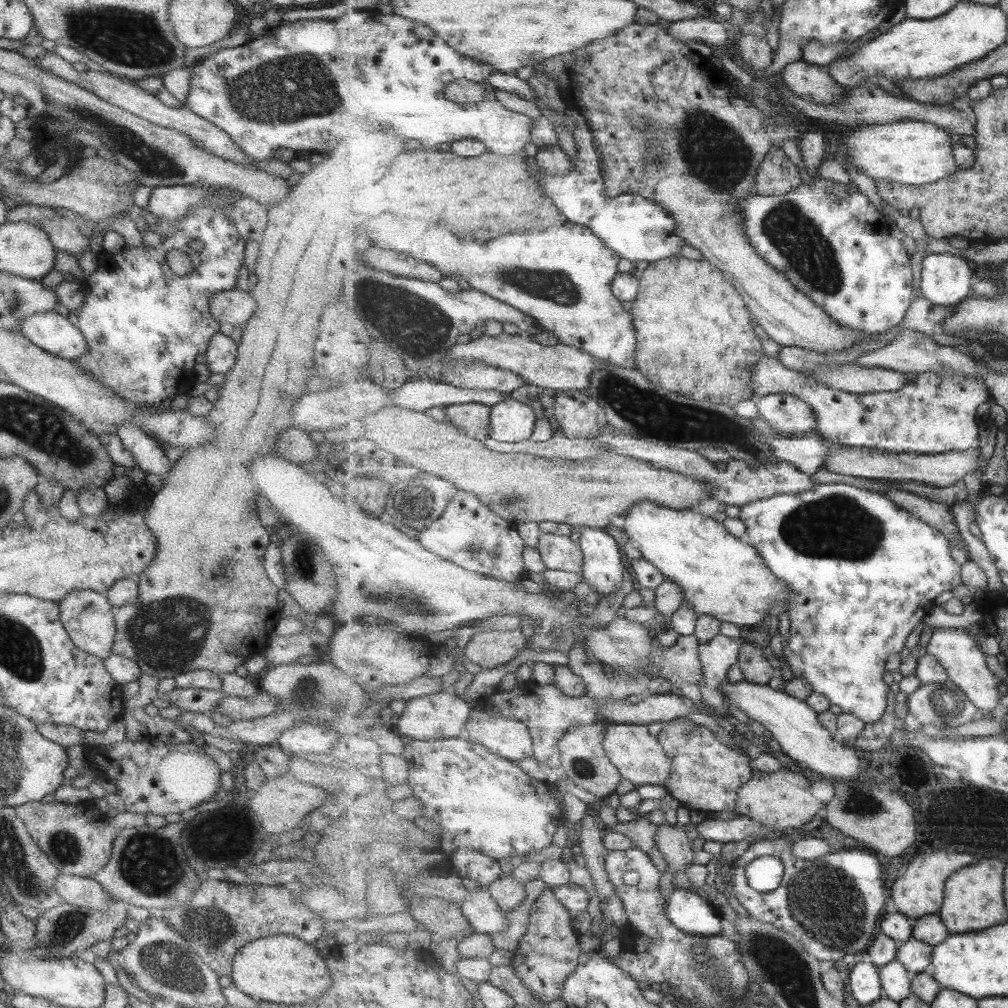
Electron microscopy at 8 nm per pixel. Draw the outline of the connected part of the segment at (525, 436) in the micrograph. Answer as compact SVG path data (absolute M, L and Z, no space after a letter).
M511 396L493 406L492 437L509 443L531 440L539 419L532 406Z

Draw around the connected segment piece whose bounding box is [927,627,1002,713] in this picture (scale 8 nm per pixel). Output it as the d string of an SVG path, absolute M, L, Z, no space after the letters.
M936 628L927 650L942 662L951 677L951 683L965 690L979 710L985 713L1000 706L1002 700L1002 692L998 686L1000 680L988 666L988 656L981 650L981 646L972 638L967 628Z

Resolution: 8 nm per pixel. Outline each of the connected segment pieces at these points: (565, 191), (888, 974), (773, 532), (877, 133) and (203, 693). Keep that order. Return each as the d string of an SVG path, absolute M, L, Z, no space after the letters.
M571 110L570 114L572 118L578 120L578 127L576 127L576 132L574 133L578 142L578 154L580 154L577 162L573 161L571 172L567 176L551 176L544 168L539 166L535 151L528 157L535 176L540 176L541 180L544 180L546 194L554 198L554 203L558 204L558 208L560 208L560 211L562 211L564 215L568 216L569 221L588 226L599 238L604 240L606 246L612 247L612 250L617 250L618 254L622 255L622 258L627 258L632 262L646 260L650 263L655 263L682 254L682 247L686 247L688 244L680 236L677 236L678 220L676 220L676 216L674 216L672 212L659 206L652 200L633 194L618 196L614 199L606 197L606 180L603 176L600 160L598 160L598 158L600 158L600 156L598 156L598 150L596 150L596 144L594 144L594 128L590 126L591 123L589 119L582 112Z
M896 960L881 967L881 975L885 986L885 996L901 1002L914 994L916 974L904 962Z
M842 483L819 484L818 488L804 493L778 494L772 498L752 502L741 507L740 517L748 526L752 544L761 551L761 556L766 559L770 569L782 581L786 581L790 585L790 589L794 591L792 598L790 598L790 606L788 606L792 623L785 654L795 677L806 680L812 686L814 692L820 692L820 694L828 696L834 705L838 705L843 710L843 713L858 716L867 724L881 721L886 714L886 710L888 710L888 706L890 706L890 702L888 702L890 700L890 686L884 680L888 658L900 654L906 648L908 638L922 624L926 615L935 609L937 606L936 598L942 596L942 592L956 590L958 586L962 586L964 583L963 564L959 563L957 558L954 557L951 540L940 528L924 522L917 515L906 510L905 507L898 505L888 495Z
M909 120L892 124L864 125L841 138L836 156L849 160L860 173L879 182L922 186L956 175L960 167L954 155L950 131L933 122Z
M176 687L172 692L162 694L160 698L168 700L170 704L183 711L211 713L225 696L225 693L221 690L216 692L198 688L180 689Z

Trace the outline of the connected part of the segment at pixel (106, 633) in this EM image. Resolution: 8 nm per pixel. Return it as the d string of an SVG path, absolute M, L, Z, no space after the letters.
M72 590L66 594L66 598L58 601L60 607L60 621L72 643L87 654L100 658L108 658L112 654L114 636L116 634L115 614L117 607L112 606L106 594L96 592L96 590Z

